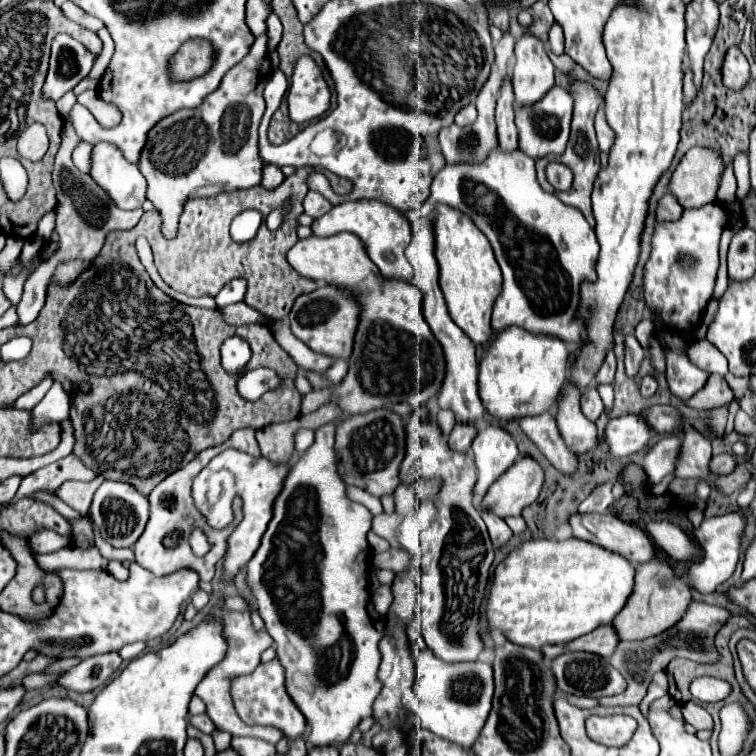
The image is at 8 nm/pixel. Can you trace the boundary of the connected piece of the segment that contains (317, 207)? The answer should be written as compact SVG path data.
M312 190L302 200L302 206L304 206L304 214L308 214L312 218L320 218L324 212L328 212L332 208L332 204L322 194L312 192Z

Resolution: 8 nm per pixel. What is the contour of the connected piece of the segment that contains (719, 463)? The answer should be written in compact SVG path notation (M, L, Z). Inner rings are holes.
M720 454L710 460L710 474L730 474L736 468L736 458L732 454Z

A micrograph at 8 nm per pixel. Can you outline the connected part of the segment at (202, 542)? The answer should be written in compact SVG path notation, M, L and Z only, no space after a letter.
M194 530L188 538L188 542L191 546L191 549L196 555L205 555L210 550L210 544L206 540L206 536L200 532L200 530Z

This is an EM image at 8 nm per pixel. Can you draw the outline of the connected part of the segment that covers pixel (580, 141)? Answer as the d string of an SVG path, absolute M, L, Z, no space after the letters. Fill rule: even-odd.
M572 80L570 82L570 94L574 98L574 112L572 112L572 132L570 132L570 140L566 146L566 152L560 156L546 156L540 158L536 162L536 172L538 172L538 182L546 192L554 192L554 188L550 186L550 182L546 180L546 162L564 162L572 174L572 186L566 192L556 192L558 198L568 204L578 208L586 220L594 226L594 216L592 216L592 206L590 206L590 194L592 194L592 184L600 172L600 150L598 150L598 142L596 142L596 134L594 134L594 114L598 110L598 106L604 102L604 96L590 84L590 82L582 82L582 80Z

